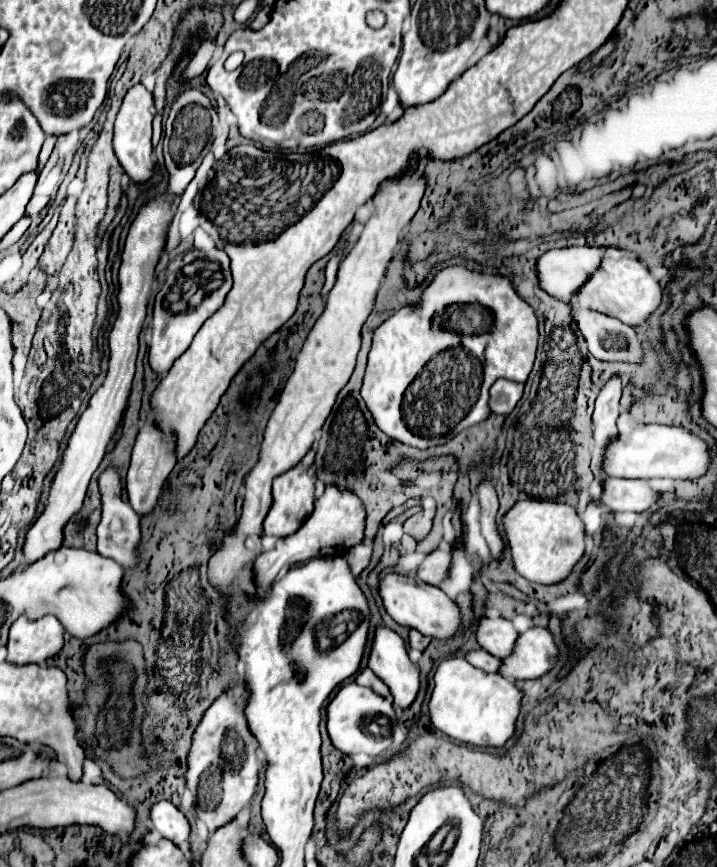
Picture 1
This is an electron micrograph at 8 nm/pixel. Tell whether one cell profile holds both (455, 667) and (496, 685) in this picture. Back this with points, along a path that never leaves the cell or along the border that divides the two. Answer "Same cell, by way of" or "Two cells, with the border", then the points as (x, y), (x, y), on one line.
Same cell, by way of (475, 686)

